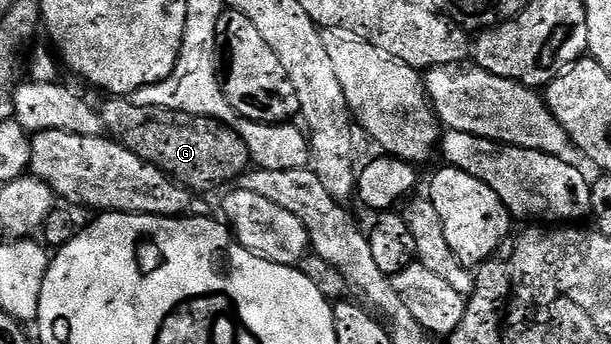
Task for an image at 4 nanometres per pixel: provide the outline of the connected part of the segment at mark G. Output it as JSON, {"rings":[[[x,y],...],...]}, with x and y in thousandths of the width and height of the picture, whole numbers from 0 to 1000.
{"rings":[[[178,282],[170,294],[173,299],[162,311],[167,372],[234,471],[267,491],[298,544],[308,544],[311,558],[342,555],[373,520],[375,529],[386,523],[390,509],[409,494],[408,436],[398,398],[345,334],[229,311],[211,282]]]}

